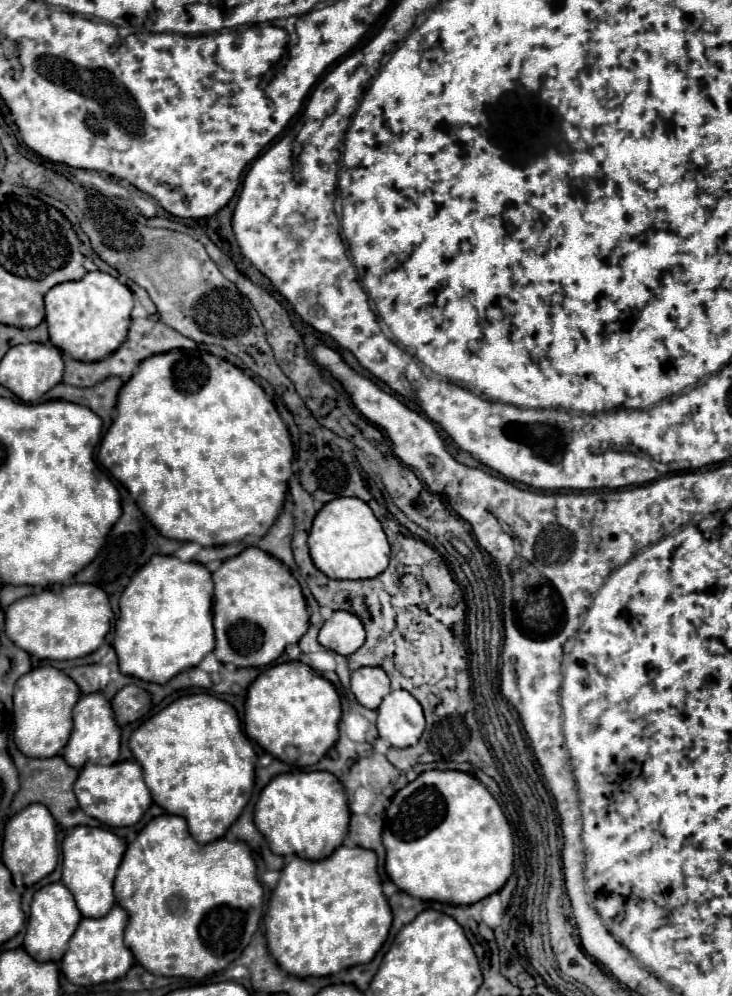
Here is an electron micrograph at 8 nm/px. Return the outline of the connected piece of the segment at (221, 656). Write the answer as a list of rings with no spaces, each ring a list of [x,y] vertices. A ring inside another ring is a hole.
[[[248,547],[240,555],[222,561],[212,573],[214,579],[214,655],[222,663],[234,663],[236,667],[262,667],[278,659],[286,645],[298,643],[308,627],[308,611],[300,583],[290,575],[286,565],[258,547]]]

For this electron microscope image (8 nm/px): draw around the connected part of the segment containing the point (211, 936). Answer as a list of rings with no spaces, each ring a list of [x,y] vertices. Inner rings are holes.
[[[158,815],[154,817],[140,833],[138,837],[128,845],[124,859],[120,863],[120,869],[116,873],[114,879],[114,895],[116,895],[116,903],[118,903],[118,891],[120,891],[120,907],[124,907],[130,913],[130,923],[124,931],[124,943],[126,947],[130,947],[130,951],[134,953],[136,961],[150,973],[154,975],[166,975],[166,977],[188,977],[188,979],[204,979],[210,973],[218,973],[222,969],[226,969],[236,957],[240,957],[240,953],[246,949],[246,945],[250,943],[254,931],[258,929],[258,921],[262,915],[262,905],[264,905],[264,889],[260,885],[260,881],[256,879],[256,863],[252,857],[250,847],[244,841],[228,841],[228,839],[216,839],[212,843],[200,845],[198,841],[194,841],[188,833],[188,825],[186,819],[178,817],[178,815]]]

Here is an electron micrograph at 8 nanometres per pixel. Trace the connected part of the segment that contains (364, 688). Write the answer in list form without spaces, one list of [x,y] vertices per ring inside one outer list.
[[[360,667],[352,671],[352,693],[360,705],[378,709],[382,699],[390,693],[390,679],[382,667]]]

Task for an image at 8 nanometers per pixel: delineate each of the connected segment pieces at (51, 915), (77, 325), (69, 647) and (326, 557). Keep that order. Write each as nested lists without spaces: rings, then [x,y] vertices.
[[[50,883],[44,885],[34,893],[32,905],[30,905],[30,919],[26,927],[24,947],[34,955],[34,959],[62,959],[66,951],[66,943],[70,935],[74,933],[74,927],[78,927],[82,915],[74,903],[74,897],[70,895],[68,887],[64,883]]]
[[[92,271],[78,281],[54,285],[46,293],[44,305],[52,345],[62,349],[66,355],[72,355],[76,361],[98,361],[114,353],[122,345],[122,339],[126,339],[126,331],[130,327],[132,291],[116,277]]]
[[[90,583],[62,585],[56,589],[40,589],[28,597],[14,601],[6,609],[6,635],[26,653],[40,659],[78,659],[94,653],[108,629],[110,629],[112,609],[108,595]]]
[[[338,497],[316,513],[308,547],[314,565],[330,579],[370,579],[380,575],[389,564],[390,545],[380,521],[362,499],[354,497]]]

